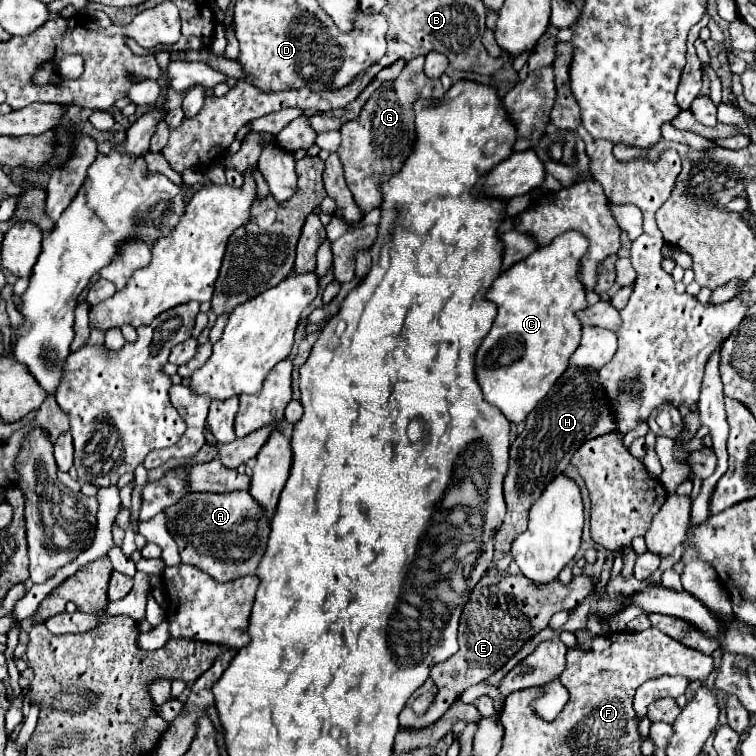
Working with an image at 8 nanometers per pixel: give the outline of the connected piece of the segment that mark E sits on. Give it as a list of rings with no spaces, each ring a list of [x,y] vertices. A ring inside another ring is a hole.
[[[486,574],[470,594],[468,604],[460,616],[458,642],[460,650],[448,660],[434,664],[430,678],[438,686],[438,696],[432,706],[424,714],[414,714],[412,710],[404,710],[400,714],[402,730],[420,730],[436,724],[448,708],[456,702],[456,698],[468,688],[482,680],[486,680],[492,672],[506,664],[506,660],[516,654],[522,644],[532,638],[536,632],[546,628],[552,614],[560,610],[576,608],[590,592],[596,590],[596,582],[588,574],[578,574],[570,584],[562,584],[558,580],[548,582],[544,586],[534,584],[524,576],[490,576]]]

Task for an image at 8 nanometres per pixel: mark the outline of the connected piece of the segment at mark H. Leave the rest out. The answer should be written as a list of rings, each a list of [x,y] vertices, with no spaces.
[[[568,366],[548,396],[528,414],[524,430],[510,446],[510,468],[504,478],[504,500],[508,514],[494,536],[494,546],[498,552],[510,552],[514,538],[528,528],[528,510],[536,500],[536,494],[540,494],[540,490],[556,474],[564,472],[574,450],[578,450],[586,440],[598,438],[600,434],[608,434],[612,430],[612,414],[608,410],[608,398],[604,390],[600,390],[598,372]]]

